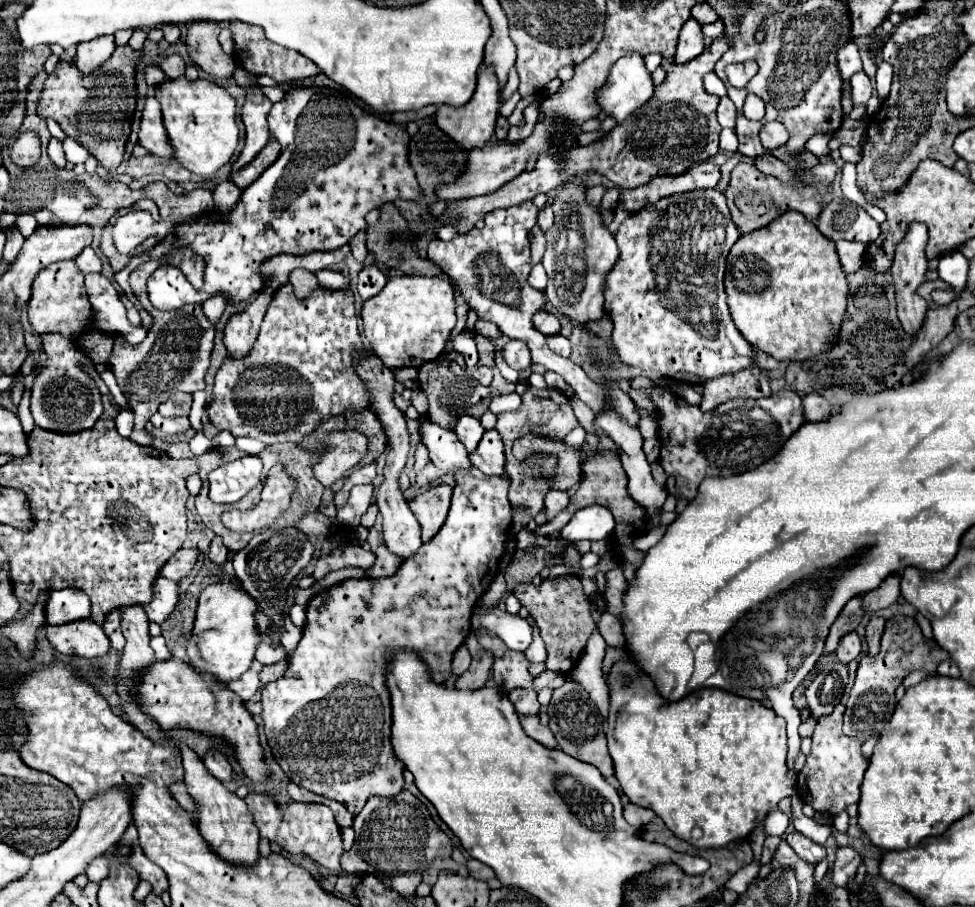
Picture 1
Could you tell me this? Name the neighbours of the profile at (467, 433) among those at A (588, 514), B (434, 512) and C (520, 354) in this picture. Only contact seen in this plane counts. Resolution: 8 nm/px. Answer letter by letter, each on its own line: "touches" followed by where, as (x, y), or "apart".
A: apart
B: apart
C: apart

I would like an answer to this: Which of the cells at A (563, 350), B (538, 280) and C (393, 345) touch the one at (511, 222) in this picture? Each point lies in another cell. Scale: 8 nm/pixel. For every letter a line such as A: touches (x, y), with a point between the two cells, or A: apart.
A: touches (555, 353)
B: touches (531, 284)
C: touches (449, 278)

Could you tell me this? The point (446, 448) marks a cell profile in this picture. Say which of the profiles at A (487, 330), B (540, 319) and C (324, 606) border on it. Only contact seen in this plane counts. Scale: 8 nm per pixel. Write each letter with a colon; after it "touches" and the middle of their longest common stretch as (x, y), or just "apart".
A: apart
B: apart
C: touches (463, 469)

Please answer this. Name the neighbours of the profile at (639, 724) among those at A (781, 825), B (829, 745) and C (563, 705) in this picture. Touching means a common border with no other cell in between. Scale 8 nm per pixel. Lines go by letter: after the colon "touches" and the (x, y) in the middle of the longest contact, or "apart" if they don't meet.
A: touches (768, 812)
B: touches (796, 783)
C: touches (611, 760)

